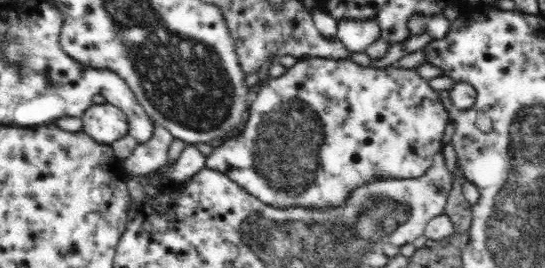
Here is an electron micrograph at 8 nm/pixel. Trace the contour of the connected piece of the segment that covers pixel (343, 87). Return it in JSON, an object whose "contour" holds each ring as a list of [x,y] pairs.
{"contour":[[[300,57],[297,63],[290,68],[285,68],[284,74],[278,78],[270,79],[262,88],[251,97],[248,104],[250,112],[248,112],[248,120],[242,128],[242,132],[236,137],[226,140],[221,140],[222,144],[216,144],[213,151],[206,157],[206,167],[225,174],[230,180],[233,180],[261,200],[264,204],[269,204],[274,208],[338,208],[346,202],[346,198],[350,196],[350,192],[354,188],[360,188],[362,184],[372,182],[374,178],[390,179],[416,179],[420,178],[434,162],[433,157],[441,152],[442,135],[444,128],[449,122],[449,113],[445,109],[441,101],[440,93],[434,91],[428,80],[423,79],[418,75],[417,69],[396,68],[390,65],[383,69],[375,69],[374,67],[362,66],[354,63],[349,59],[326,59],[322,57]]]}

